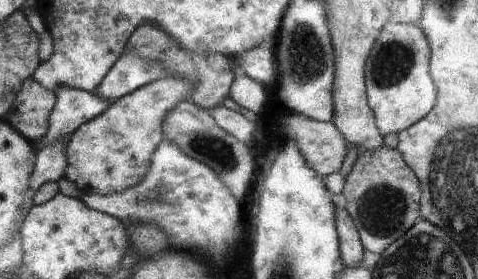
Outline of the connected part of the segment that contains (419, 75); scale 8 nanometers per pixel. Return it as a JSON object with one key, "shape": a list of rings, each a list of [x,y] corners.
{"shape":[[[393,20],[386,23],[372,53],[368,56],[366,79],[368,104],[376,116],[377,129],[383,136],[398,134],[401,130],[419,122],[421,118],[425,118],[425,114],[429,114],[431,108],[435,106],[437,90],[429,76],[429,46],[421,26],[395,23]]]}

